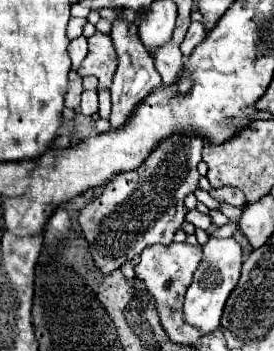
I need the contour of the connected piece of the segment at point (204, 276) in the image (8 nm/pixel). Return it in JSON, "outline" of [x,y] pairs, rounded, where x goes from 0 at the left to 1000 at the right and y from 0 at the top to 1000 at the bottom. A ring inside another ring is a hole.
{"outline":[[[763,675],[763,687],[741,698],[741,738],[734,738],[734,755],[719,761],[704,806],[682,823],[675,869],[668,869],[675,915],[726,932],[741,943],[741,954],[770,949],[777,937],[799,932],[821,858],[872,801],[880,749],[887,749],[880,698],[850,675],[828,675],[828,681]]]}

